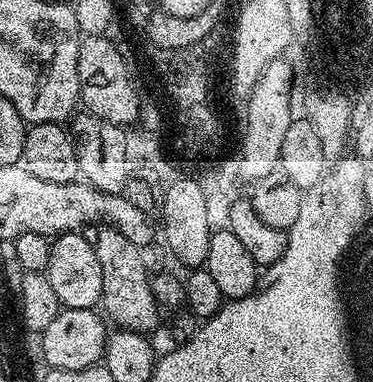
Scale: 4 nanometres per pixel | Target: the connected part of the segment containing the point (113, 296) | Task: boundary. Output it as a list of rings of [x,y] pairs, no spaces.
[[[100,227],[95,245],[98,263],[102,266],[102,309],[113,326],[135,333],[151,334],[156,325],[157,301],[152,294],[150,270],[144,262],[141,246],[130,243],[115,227]]]

